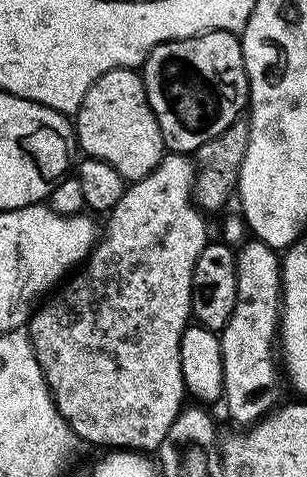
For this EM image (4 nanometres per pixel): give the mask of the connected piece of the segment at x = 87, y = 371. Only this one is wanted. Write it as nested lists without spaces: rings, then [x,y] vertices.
[[[168,152],[145,178],[139,178],[137,182],[131,183],[125,189],[122,200],[118,200],[118,204],[114,204],[114,208],[107,211],[108,231],[105,234],[103,231],[102,237],[92,247],[92,253],[88,255],[86,265],[79,271],[81,274],[57,298],[49,297],[47,299],[49,302],[41,310],[39,307],[26,323],[28,339],[32,342],[48,390],[52,393],[56,411],[64,417],[66,424],[76,433],[76,437],[81,443],[93,442],[96,446],[108,446],[104,448],[115,448],[116,450],[155,452],[162,444],[163,438],[166,437],[166,432],[170,432],[170,424],[174,424],[174,420],[185,405],[186,391],[182,380],[180,345],[184,329],[189,326],[192,318],[194,264],[198,260],[202,248],[206,248],[210,241],[208,236],[209,219],[205,217],[194,201],[197,169],[197,163],[189,155]]]

